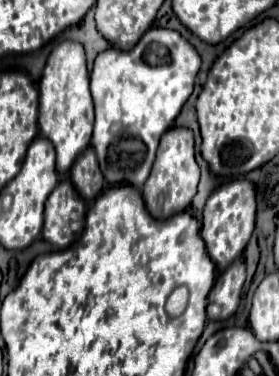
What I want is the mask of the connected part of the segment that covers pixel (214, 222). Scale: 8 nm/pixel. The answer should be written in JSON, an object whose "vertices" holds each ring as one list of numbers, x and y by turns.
{"vertices":[[234,180,220,188,216,188,206,206,204,206,204,220,202,220,202,240,206,242,206,250,222,272,230,262,242,256,252,232,254,232,254,216,256,216,256,192,250,180]]}

